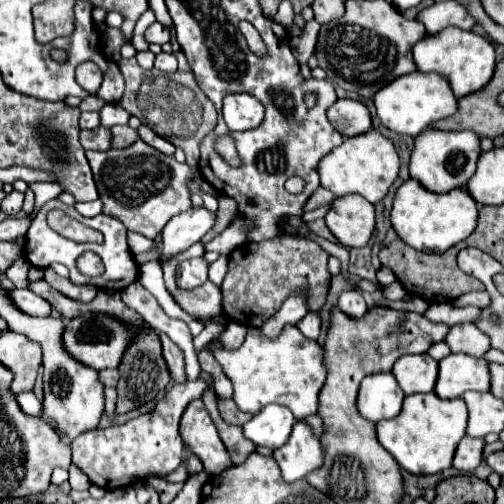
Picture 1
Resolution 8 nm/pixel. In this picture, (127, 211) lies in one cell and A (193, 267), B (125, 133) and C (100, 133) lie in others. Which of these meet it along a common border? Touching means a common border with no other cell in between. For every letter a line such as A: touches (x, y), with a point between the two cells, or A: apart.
A: apart
B: touches (126, 146)
C: touches (97, 150)

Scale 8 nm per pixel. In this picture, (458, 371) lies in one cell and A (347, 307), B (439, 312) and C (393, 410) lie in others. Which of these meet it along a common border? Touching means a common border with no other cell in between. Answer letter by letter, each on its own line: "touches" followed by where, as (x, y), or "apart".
A: apart
B: apart
C: apart

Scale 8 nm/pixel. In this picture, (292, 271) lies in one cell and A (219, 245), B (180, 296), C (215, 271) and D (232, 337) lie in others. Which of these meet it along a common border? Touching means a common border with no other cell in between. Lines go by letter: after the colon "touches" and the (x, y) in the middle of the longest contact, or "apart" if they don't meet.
A: touches (236, 247)
B: touches (221, 300)
C: touches (226, 273)
D: touches (240, 323)

